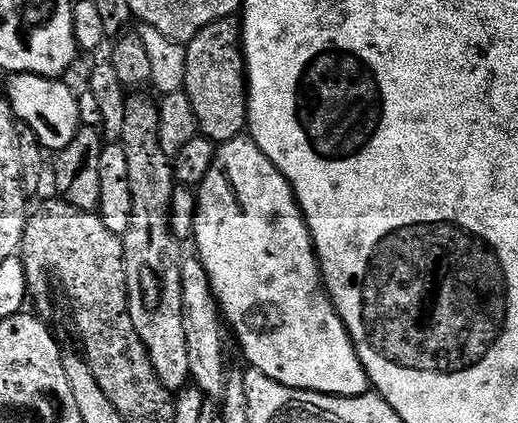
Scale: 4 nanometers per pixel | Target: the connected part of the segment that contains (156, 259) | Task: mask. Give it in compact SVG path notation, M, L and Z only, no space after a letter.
M135 93L128 98L125 105L125 129L123 130L123 138L121 140L125 149L125 157L129 157L129 190L133 192L133 221L129 225L126 235L122 236L123 248L125 249L125 261L127 262L127 296L129 297L129 305L131 306L131 316L133 323L137 325L137 333L143 338L147 352L151 359L155 362L155 368L159 370L159 380L166 385L166 388L173 393L178 393L192 382L191 366L189 365L189 341L187 340L187 317L185 313L185 297L183 296L182 269L185 252L183 252L184 244L175 236L171 228L171 206L173 205L173 193L176 189L175 169L173 166L172 156L165 153L165 149L161 147L161 137L159 136L159 103L151 100L147 95L139 95L143 93Z

